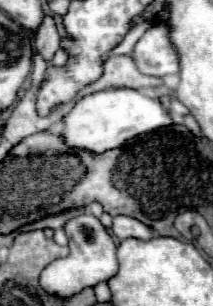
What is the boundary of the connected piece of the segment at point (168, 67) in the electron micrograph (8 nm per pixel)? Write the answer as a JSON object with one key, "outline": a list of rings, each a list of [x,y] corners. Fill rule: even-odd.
{"outline":[[[160,25],[150,27],[134,45],[132,59],[144,75],[164,77],[178,73],[178,55],[168,39],[168,29]]]}

